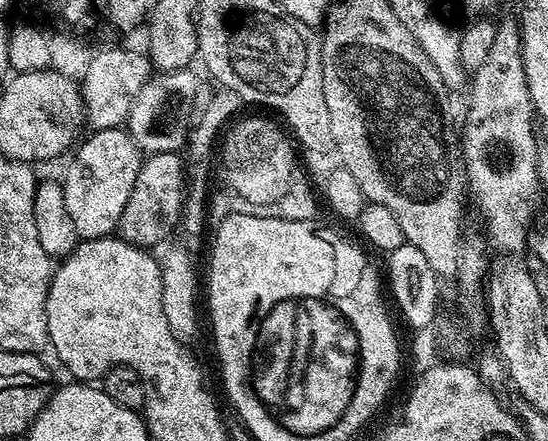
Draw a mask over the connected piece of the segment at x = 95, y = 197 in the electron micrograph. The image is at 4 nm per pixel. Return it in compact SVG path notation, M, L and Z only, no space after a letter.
M125 128L96 129L89 135L82 146L79 144L73 150L74 158L66 169L66 177L61 178L68 215L84 241L108 237L117 230L144 160L142 150Z

